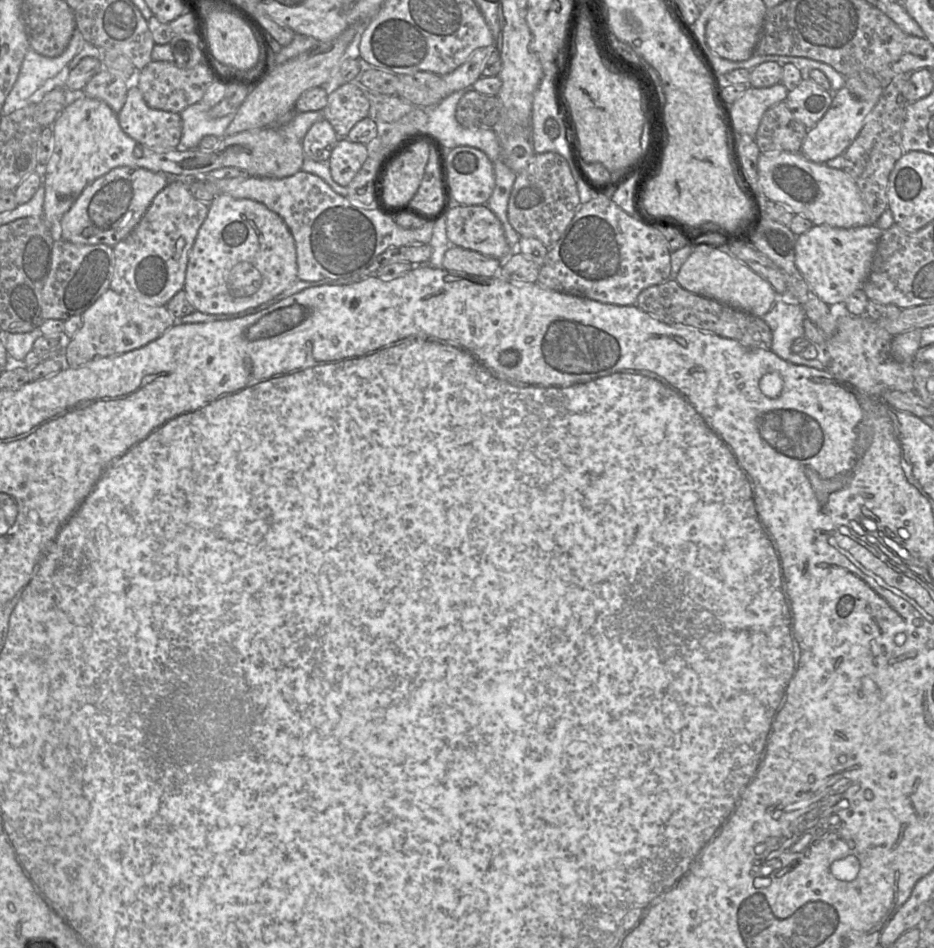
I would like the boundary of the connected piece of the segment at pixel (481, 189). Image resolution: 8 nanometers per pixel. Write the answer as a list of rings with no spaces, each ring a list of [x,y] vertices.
[[[447,148],[449,183],[455,205],[483,205],[495,188],[493,164],[481,150]]]

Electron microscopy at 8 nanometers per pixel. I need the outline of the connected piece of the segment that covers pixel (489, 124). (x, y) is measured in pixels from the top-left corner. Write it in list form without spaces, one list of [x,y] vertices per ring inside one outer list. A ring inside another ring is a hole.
[[[470,89],[459,100],[455,117],[464,128],[492,129],[500,117],[500,100]]]

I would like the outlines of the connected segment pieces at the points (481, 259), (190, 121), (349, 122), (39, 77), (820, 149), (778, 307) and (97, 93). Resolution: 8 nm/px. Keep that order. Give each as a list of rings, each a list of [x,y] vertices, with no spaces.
[[[449,246],[441,254],[441,267],[448,271],[462,271],[470,275],[498,276],[502,262],[479,252]]]
[[[198,102],[188,106],[180,113],[182,119],[181,149],[197,148],[205,136],[217,138],[225,136],[225,131],[235,114],[212,118],[209,110],[203,103]]]
[[[356,80],[332,90],[322,113],[339,138],[347,137],[359,121],[369,116],[369,110],[370,103]]]
[[[76,28],[67,48],[58,57],[46,57],[33,49],[29,49],[16,83],[3,104],[2,115],[9,115],[28,104],[28,99],[32,94],[68,65],[81,51],[85,42],[81,32]]]
[[[846,87],[833,92],[833,100],[825,115],[817,124],[808,129],[801,147],[801,153],[815,163],[826,163],[828,160],[842,155],[860,133],[865,118],[878,103],[883,90],[877,88],[869,100],[859,100]]]
[[[778,300],[770,311],[761,318],[772,332],[770,350],[780,358],[798,365],[799,354],[791,351],[792,342],[804,336],[805,314],[798,303],[786,303]]]
[[[103,68],[83,89],[84,96],[104,101],[116,114],[123,108],[131,82],[125,82]]]

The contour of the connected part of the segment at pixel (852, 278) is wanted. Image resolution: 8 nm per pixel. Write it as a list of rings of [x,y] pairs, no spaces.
[[[826,224],[814,225],[806,233],[797,236],[795,246],[795,263],[805,281],[812,291],[826,304],[842,310],[846,299],[856,290],[862,289],[867,280],[874,256],[878,247],[879,239],[883,230],[877,225],[861,226],[854,228],[837,228]]]

